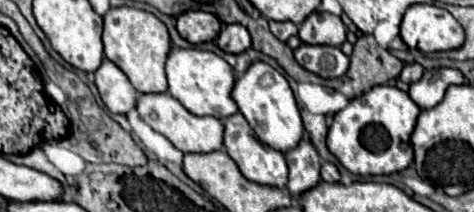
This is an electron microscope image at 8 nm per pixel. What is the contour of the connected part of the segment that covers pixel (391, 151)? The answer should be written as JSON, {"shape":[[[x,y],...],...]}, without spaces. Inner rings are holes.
{"shape":[[[380,84],[370,88],[334,116],[328,130],[328,148],[342,162],[346,170],[358,176],[394,174],[408,168],[414,160],[410,136],[414,132],[420,108],[416,102],[396,86]]]}

